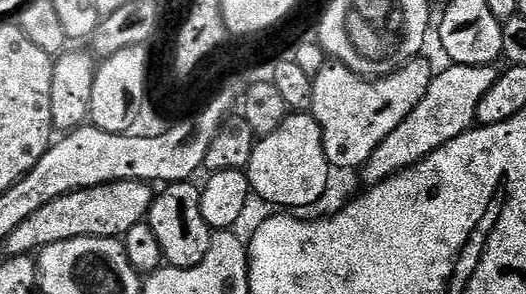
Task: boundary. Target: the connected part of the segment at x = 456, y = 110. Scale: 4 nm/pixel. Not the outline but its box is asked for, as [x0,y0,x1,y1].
[363,63,499,185]

